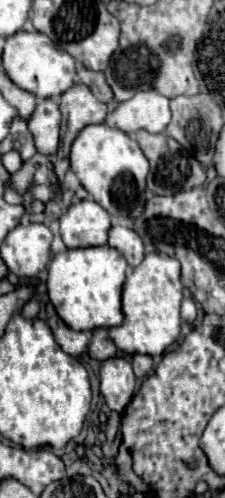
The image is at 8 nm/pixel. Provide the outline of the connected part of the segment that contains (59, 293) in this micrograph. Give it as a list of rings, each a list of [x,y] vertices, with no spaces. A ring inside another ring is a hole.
[[[111,246],[77,248],[53,256],[47,266],[47,292],[63,322],[75,330],[113,328],[123,322],[121,294],[127,262]]]

